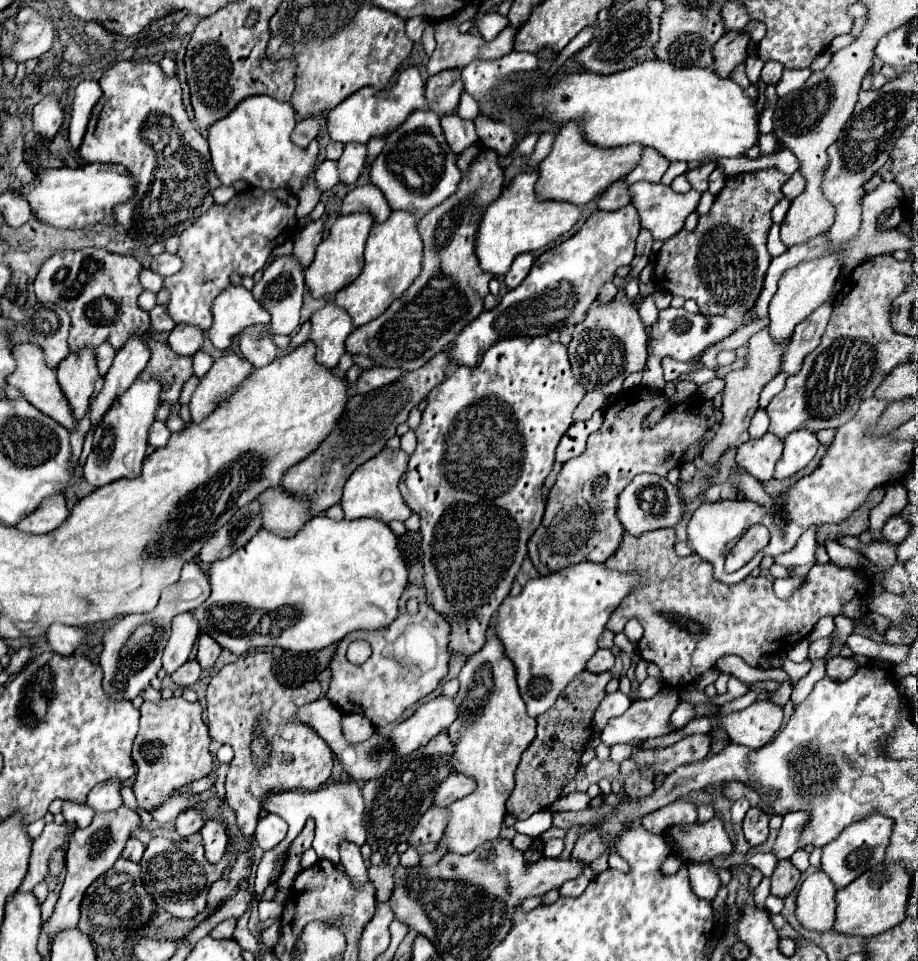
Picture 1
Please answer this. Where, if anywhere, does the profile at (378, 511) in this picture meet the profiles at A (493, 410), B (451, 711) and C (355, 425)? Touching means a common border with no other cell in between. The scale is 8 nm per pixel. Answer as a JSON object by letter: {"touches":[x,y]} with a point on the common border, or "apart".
{"A":{"touches":[404,471]},"B":"apart","C":{"touches":[356,470]}}

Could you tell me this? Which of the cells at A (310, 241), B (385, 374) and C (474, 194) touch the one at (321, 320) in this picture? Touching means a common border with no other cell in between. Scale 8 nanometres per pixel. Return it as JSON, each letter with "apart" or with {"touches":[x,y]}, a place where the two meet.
{"A":"apart","B":"apart","C":{"touches":[347,339]}}

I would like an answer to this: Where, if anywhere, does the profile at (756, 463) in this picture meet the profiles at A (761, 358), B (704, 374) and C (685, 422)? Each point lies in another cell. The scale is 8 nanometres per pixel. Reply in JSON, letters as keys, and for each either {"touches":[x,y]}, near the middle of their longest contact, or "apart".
{"A":{"touches":[753,438]},"B":"apart","C":"apart"}

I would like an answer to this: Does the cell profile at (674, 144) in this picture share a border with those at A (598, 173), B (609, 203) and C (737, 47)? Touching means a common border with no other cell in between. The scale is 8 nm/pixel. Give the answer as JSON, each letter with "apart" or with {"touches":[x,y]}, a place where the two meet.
{"A":{"touches":[595,143]},"B":"apart","C":{"touches":[720,74]}}

